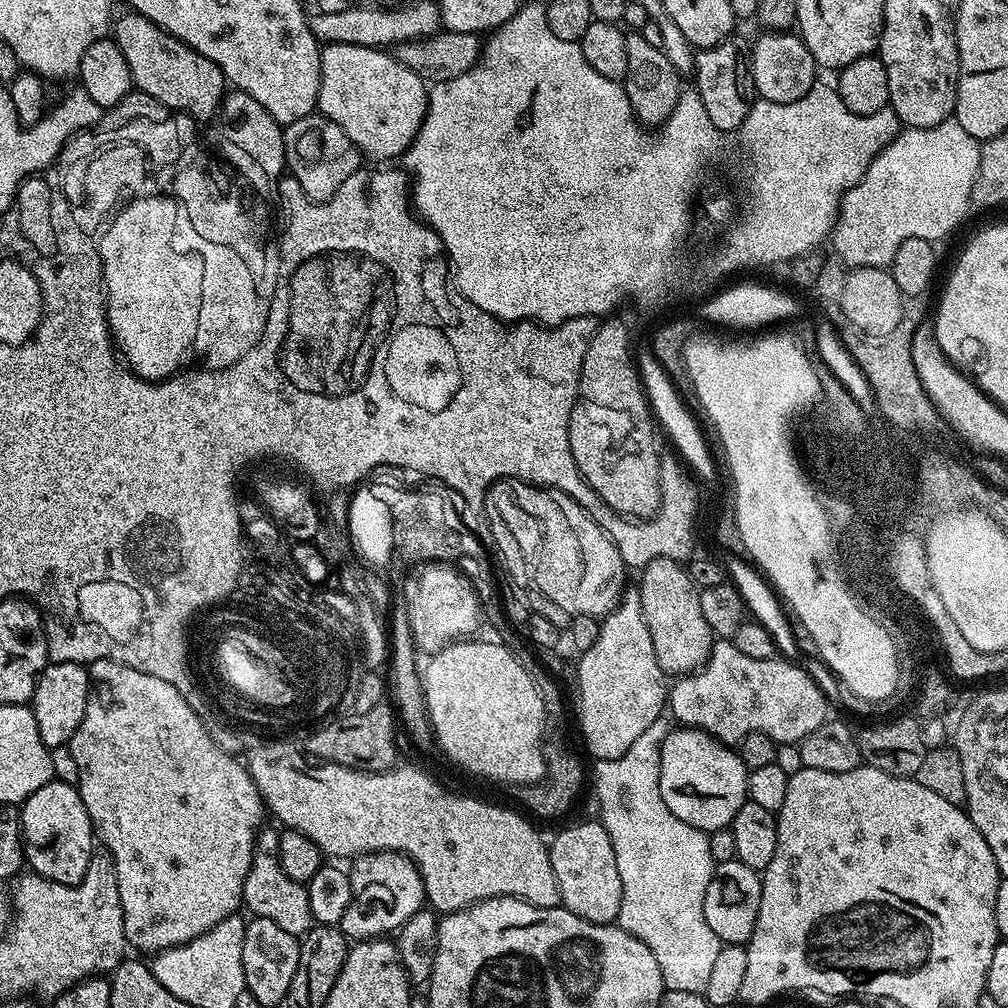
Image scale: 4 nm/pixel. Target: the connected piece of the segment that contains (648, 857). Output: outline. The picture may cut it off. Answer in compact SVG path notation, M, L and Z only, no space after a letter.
M664 718L655 720L632 743L630 750L626 750L626 754L613 760L595 761L596 800L600 803L598 820L610 834L614 858L618 862L618 875L622 877L620 927L650 946L650 954L658 958L658 966L664 975L665 989L703 993L714 962L718 959L718 950L722 947L704 917L704 895L714 875L714 861L710 854L708 833L692 828L670 814L670 806L662 802L660 748L669 735L669 721Z

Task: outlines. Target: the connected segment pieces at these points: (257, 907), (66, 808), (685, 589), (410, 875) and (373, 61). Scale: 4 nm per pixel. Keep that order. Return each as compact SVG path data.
M261 827L260 831L256 833L256 845L252 851L252 865L244 879L242 904L245 909L248 907L252 911L253 917L270 918L270 922L282 926L282 930L286 930L286 934L300 938L314 924L310 914L308 890L305 885L286 878L286 870L282 870L278 858L280 832L268 827Z
M53 778L42 790L34 790L30 798L19 805L20 834L24 842L24 859L27 867L37 876L44 877L45 881L53 884L76 884L84 877L88 864L91 862L94 849L94 833L92 823L86 814L86 806L80 797L77 785L67 784Z
M654 558L639 573L640 605L646 626L650 630L650 642L654 642L654 652L660 663L660 668L665 674L691 674L708 661L712 652L714 637L710 626L706 626L706 618L702 618L702 602L700 601L700 589L696 587L688 576L688 569L679 560L670 558Z
M369 852L366 856L355 857L348 872L350 878L350 906L338 925L341 932L353 941L375 940L395 933L415 912L425 907L424 883L416 863L402 852Z
M325 44L320 50L320 89L318 90L318 112L328 119L332 119L346 132L350 142L359 148L365 157L373 156L376 162L392 162L395 158L403 157L408 151L408 147L414 142L414 138L418 134L418 130L424 125L424 115L428 113L428 94L429 89L426 82L418 74L414 74L414 70L410 70L406 66L402 66L402 62L398 62L395 55L391 51L385 50L383 47L368 47L366 45L342 45L342 44Z

